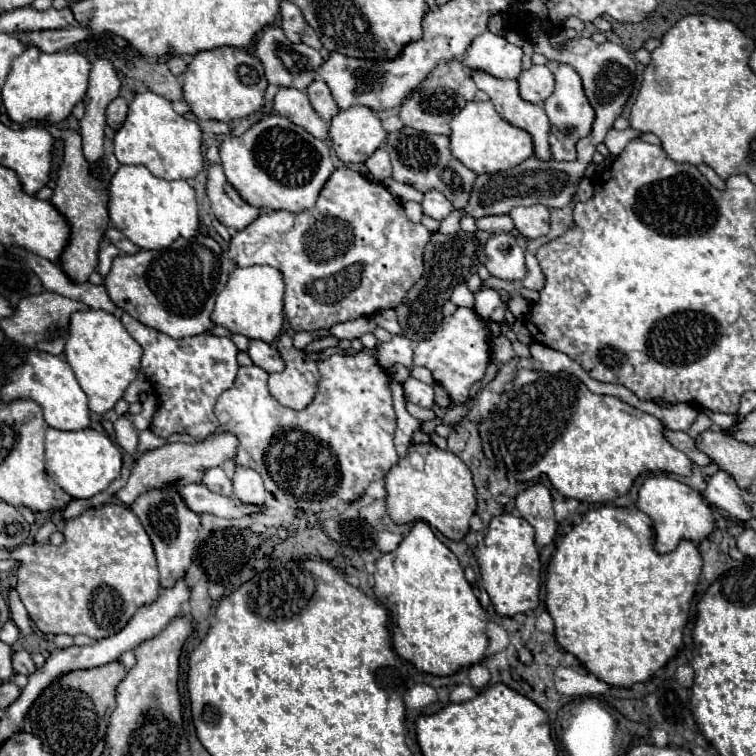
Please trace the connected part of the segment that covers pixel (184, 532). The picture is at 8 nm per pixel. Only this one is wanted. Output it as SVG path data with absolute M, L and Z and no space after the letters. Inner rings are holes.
M170 485L166 489L154 489L154 491L140 495L132 503L130 509L138 515L140 523L144 525L144 529L150 535L150 541L154 545L158 569L160 569L160 585L162 587L174 587L174 583L178 579L182 579L186 575L186 569L192 565L192 555L194 555L194 547L196 547L196 539L198 539L198 527L200 527L198 515L192 513L184 505L182 497L178 495L176 485Z

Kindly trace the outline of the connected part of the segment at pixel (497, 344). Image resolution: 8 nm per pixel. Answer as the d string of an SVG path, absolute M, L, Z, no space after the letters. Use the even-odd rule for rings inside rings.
M498 337L498 339L494 339L492 341L492 363L496 363L496 365L500 365L500 363L506 363L508 359L512 359L516 353L512 351L512 345L510 345L510 341L506 339L506 337Z

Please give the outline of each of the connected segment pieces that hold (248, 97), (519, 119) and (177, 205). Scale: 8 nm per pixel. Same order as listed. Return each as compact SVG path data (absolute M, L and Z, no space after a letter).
M218 47L212 51L196 53L188 63L188 69L184 73L184 99L198 119L228 123L260 111L264 105L266 85L268 81L256 55L250 55L248 51L236 47Z
M474 71L472 75L474 83L478 85L478 89L482 89L490 101L494 103L498 115L502 115L502 119L506 119L510 125L514 127L522 127L530 137L532 137L532 143L534 143L534 157L538 161L550 161L552 155L550 155L550 141L548 141L548 135L550 135L550 121L544 113L544 109L540 105L534 105L534 103L528 103L528 101L522 101L520 95L518 95L518 85L516 81L504 81L504 79L496 79L488 73L482 73L482 71Z
M120 165L110 179L108 213L112 225L140 249L164 249L180 237L194 237L200 227L196 193L188 181L164 181L154 177L144 165Z

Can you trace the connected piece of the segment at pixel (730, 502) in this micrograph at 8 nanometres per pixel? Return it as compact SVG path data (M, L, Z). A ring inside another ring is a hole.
M724 471L708 479L704 497L710 505L726 511L736 521L748 521L752 517L752 493L738 489L736 481Z

